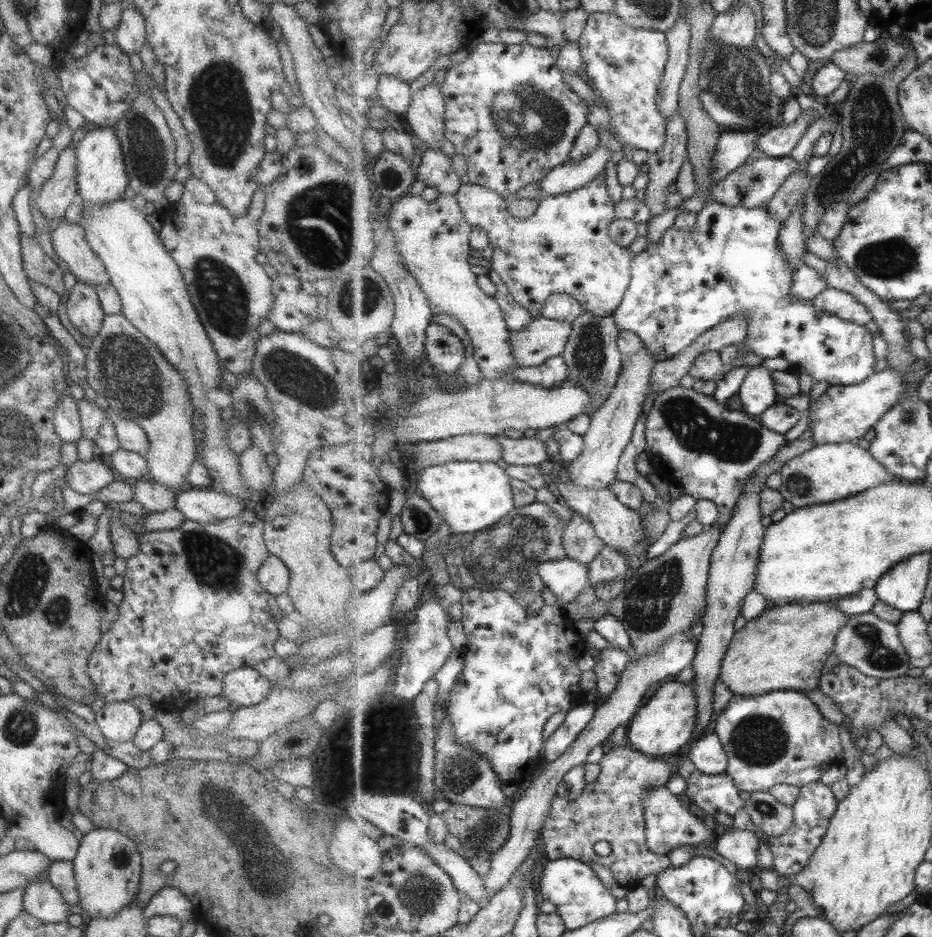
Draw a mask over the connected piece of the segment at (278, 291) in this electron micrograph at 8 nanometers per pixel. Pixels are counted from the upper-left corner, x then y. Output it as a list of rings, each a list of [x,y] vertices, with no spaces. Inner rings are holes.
[[[277,274],[271,279],[273,304],[266,318],[275,329],[299,333],[318,319],[315,296],[303,296],[303,282],[294,276]]]

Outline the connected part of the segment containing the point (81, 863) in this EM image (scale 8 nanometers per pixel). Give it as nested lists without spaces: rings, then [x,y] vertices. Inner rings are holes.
[[[94,826],[83,834],[72,860],[78,904],[82,910],[90,918],[113,918],[113,914],[135,901],[139,890],[140,862],[136,843],[115,829]]]

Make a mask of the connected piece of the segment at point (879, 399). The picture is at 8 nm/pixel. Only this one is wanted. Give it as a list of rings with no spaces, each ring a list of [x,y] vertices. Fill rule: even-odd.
[[[895,369],[875,372],[861,384],[830,385],[819,399],[809,404],[810,438],[815,441],[815,446],[853,442],[864,438],[865,434],[871,428],[874,429],[874,426],[887,414],[888,410],[901,402],[901,398],[905,396],[905,388],[905,375]]]

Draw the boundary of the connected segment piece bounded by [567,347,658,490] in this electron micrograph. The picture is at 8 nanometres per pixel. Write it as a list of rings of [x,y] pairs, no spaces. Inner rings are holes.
[[[643,347],[639,353],[627,355],[618,383],[605,404],[591,416],[590,428],[583,436],[585,448],[580,458],[567,465],[570,482],[584,490],[604,490],[616,482],[615,476],[621,454],[633,438],[633,428],[639,422],[639,414],[643,410],[643,402],[647,400],[647,390],[657,362],[654,352],[649,347]]]

